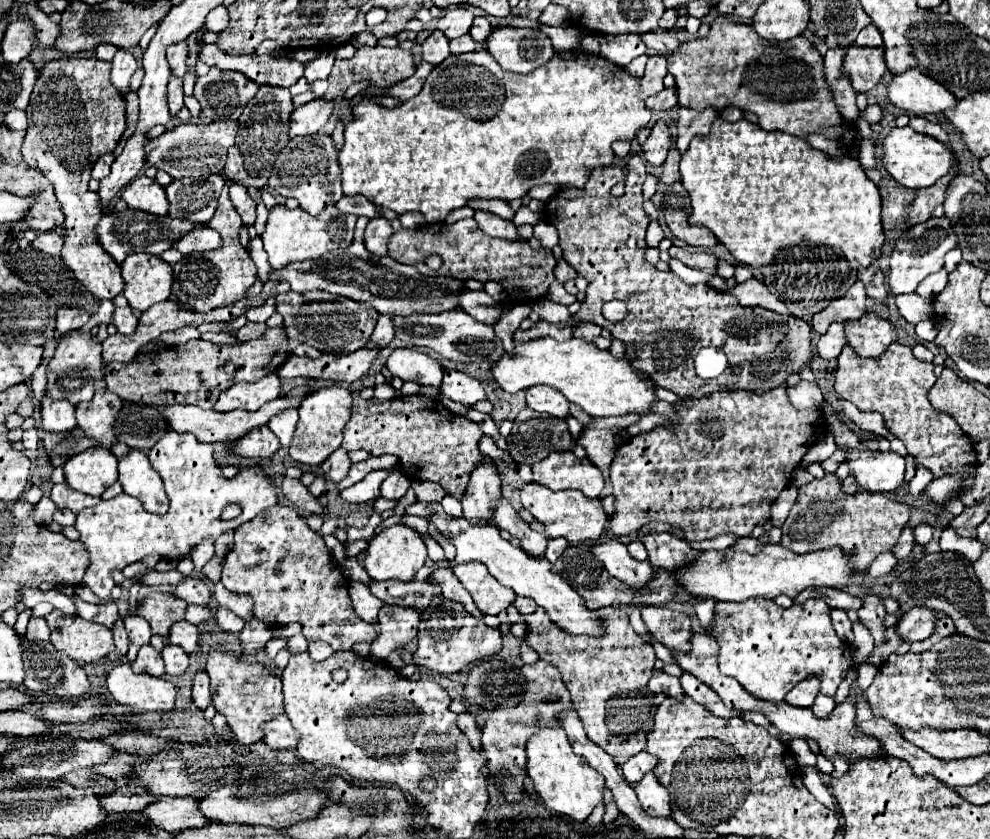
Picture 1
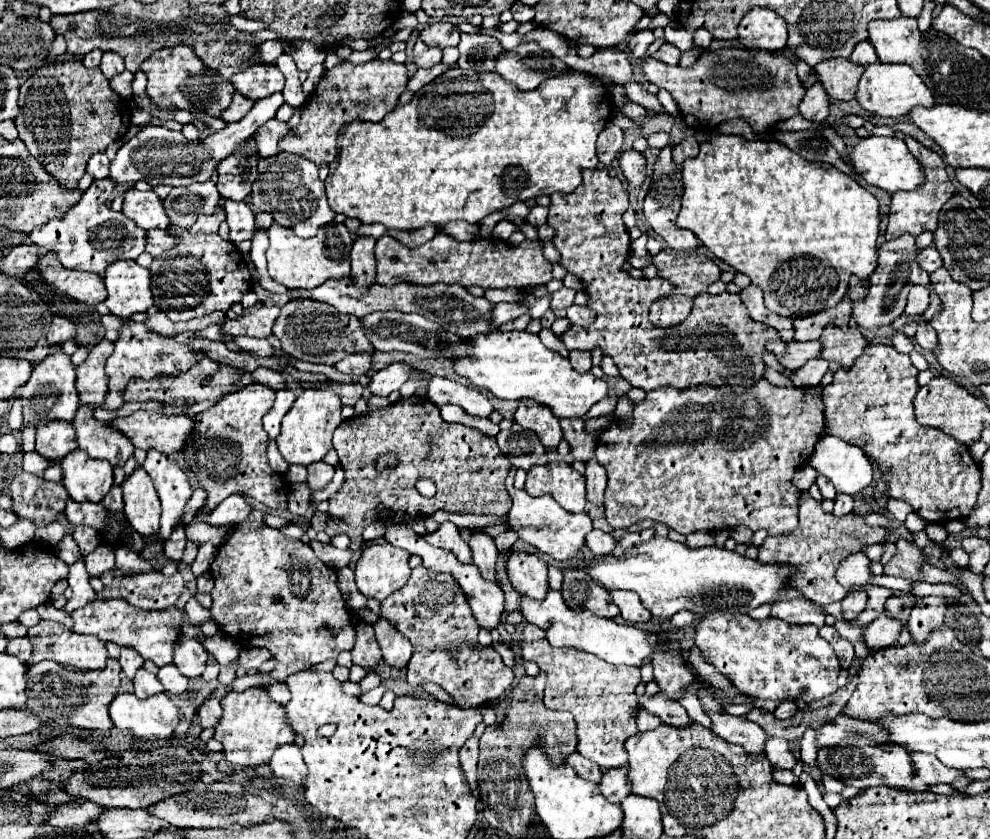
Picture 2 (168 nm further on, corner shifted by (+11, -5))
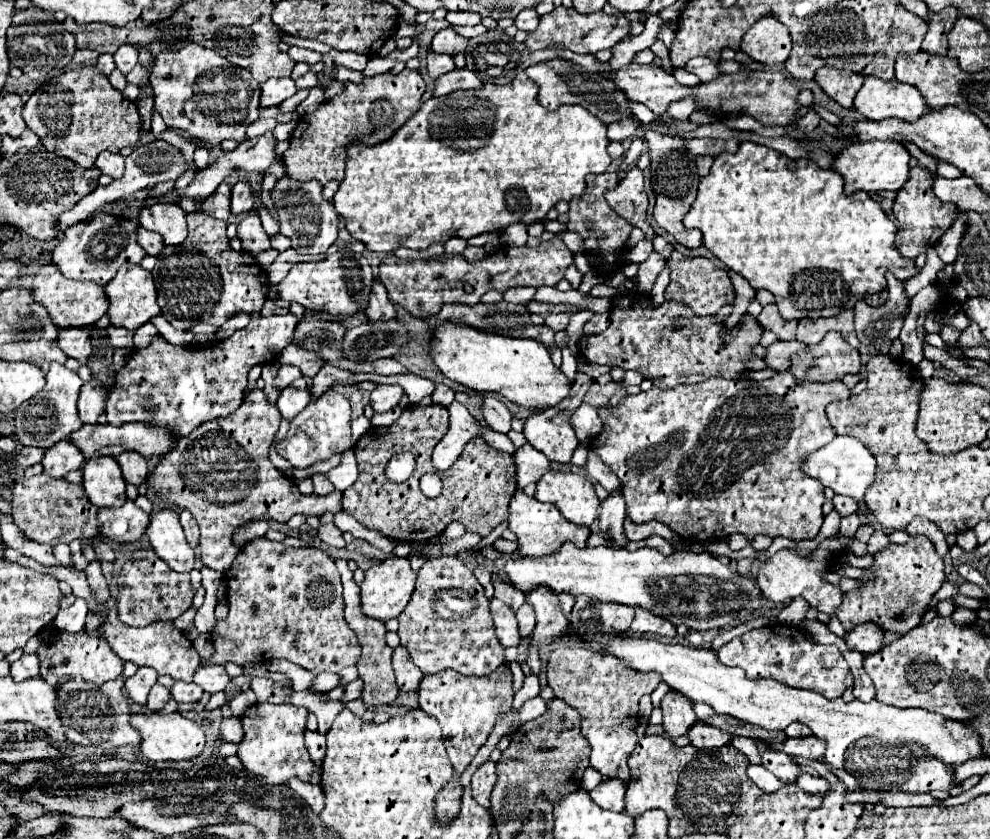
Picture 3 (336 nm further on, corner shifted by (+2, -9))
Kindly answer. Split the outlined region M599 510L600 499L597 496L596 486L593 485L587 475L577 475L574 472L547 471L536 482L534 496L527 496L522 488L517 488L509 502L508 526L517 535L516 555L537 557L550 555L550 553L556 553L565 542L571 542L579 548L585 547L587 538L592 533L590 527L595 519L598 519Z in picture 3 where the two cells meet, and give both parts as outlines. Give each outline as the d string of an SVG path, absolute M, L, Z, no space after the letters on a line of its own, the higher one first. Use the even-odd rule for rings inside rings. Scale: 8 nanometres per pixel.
M547 471L536 482L535 499L554 505L566 521L578 527L593 525L598 519L600 499L588 476L574 472Z
M517 488L509 502L509 529L517 538L516 555L518 556L544 556L556 553L565 542L571 542L576 547L586 546L587 538L592 533L588 527L578 527L566 521L561 512L554 505L543 503L534 496L527 496L522 488Z

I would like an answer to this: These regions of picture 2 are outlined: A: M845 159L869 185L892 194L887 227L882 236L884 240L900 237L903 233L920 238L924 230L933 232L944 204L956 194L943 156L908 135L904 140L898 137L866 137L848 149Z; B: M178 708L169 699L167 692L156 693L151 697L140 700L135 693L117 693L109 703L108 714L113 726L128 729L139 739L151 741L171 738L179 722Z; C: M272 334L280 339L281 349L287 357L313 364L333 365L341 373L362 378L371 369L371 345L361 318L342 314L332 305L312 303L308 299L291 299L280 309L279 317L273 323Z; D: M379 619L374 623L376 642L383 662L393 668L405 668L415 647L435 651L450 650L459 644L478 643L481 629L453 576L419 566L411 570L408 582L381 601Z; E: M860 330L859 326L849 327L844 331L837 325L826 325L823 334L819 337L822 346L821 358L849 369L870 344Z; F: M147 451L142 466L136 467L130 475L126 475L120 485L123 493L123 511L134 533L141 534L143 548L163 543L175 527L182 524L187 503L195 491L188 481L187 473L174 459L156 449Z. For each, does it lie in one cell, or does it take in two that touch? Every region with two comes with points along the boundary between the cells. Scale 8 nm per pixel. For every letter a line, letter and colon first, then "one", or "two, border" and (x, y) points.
A: two, border (904, 140), (909, 152), (923, 166), (924, 181), (913, 190), (899, 190), (892, 194)
B: one
C: two, border (371, 353), (369, 351), (350, 352), (333, 365)
D: two, border (381, 616), (389, 620), (414, 647)
E: one
F: two, border (141, 467), (152, 481), (160, 504), (158, 530), (152, 535), (141, 536)

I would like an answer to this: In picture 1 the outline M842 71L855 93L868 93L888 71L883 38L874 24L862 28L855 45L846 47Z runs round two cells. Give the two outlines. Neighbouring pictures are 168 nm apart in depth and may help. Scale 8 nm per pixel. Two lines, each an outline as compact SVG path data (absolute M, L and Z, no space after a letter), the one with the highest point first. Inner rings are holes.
M871 23L866 28L862 28L861 32L859 32L855 45L868 48L883 47L881 32L879 32L876 26Z
M846 47L842 71L855 93L868 93L888 71L883 47Z

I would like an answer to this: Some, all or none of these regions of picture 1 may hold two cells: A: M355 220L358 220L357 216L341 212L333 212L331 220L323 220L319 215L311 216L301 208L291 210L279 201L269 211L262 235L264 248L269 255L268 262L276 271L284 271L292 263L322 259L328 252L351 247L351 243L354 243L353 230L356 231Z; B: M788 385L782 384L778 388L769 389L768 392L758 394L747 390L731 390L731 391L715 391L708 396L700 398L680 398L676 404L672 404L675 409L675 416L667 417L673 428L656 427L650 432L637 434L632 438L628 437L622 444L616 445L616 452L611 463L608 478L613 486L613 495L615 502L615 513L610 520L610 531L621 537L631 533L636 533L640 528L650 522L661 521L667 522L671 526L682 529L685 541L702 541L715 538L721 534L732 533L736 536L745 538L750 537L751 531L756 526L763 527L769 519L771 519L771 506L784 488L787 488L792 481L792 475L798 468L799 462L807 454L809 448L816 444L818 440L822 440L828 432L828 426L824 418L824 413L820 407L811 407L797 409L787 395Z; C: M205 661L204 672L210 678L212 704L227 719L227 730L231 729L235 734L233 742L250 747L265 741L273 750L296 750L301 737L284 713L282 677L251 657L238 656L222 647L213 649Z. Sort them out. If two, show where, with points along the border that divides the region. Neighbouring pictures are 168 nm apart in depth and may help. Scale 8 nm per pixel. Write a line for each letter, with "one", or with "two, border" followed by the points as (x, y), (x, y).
A: one
B: one
C: two, border (283, 714), (276, 715), (264, 725), (262, 728), (264, 740)

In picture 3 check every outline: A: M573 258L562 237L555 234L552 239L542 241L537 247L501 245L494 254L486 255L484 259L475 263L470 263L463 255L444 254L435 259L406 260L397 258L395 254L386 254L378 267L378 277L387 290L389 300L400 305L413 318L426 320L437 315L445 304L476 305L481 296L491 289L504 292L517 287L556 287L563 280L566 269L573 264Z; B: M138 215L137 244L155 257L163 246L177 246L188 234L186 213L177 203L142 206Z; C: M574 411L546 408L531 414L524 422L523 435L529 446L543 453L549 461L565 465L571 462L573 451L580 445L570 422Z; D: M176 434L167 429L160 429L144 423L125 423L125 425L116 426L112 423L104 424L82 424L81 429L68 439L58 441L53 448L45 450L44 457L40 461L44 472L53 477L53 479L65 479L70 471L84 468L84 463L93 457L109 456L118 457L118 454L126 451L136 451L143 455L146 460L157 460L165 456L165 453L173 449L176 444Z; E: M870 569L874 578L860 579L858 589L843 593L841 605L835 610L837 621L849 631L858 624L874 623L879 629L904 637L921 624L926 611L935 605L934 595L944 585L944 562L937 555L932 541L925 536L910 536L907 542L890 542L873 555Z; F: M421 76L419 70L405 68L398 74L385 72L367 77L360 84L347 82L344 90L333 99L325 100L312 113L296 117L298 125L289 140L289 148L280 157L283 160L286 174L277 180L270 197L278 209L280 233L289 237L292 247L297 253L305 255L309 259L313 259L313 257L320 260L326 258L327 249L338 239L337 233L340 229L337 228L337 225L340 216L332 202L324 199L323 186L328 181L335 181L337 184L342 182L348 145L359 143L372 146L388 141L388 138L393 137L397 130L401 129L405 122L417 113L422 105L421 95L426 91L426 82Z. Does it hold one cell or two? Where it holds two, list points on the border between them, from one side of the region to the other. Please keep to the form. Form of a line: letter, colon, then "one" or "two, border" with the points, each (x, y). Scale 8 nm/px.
A: one
B: two, border (138, 226), (143, 226), (156, 232), (164, 245)
C: one
D: two, border (70, 438), (79, 449), (86, 459)
E: one
F: two, border (285, 174), (288, 174), (297, 181), (314, 179), (322, 186)

